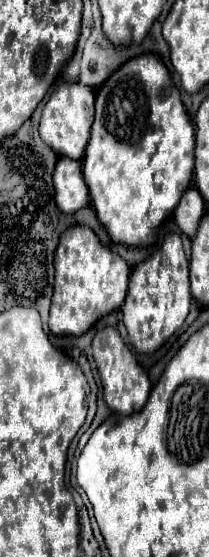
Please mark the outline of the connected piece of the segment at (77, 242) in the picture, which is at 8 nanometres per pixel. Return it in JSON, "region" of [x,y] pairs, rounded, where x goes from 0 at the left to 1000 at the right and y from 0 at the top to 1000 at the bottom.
{"region":[[[354,404],[297,418],[258,458],[268,497],[254,508],[249,551],[239,551],[239,594],[258,601],[392,601],[478,569],[584,551],[622,479],[545,451],[478,440],[469,422],[402,404]]]}

